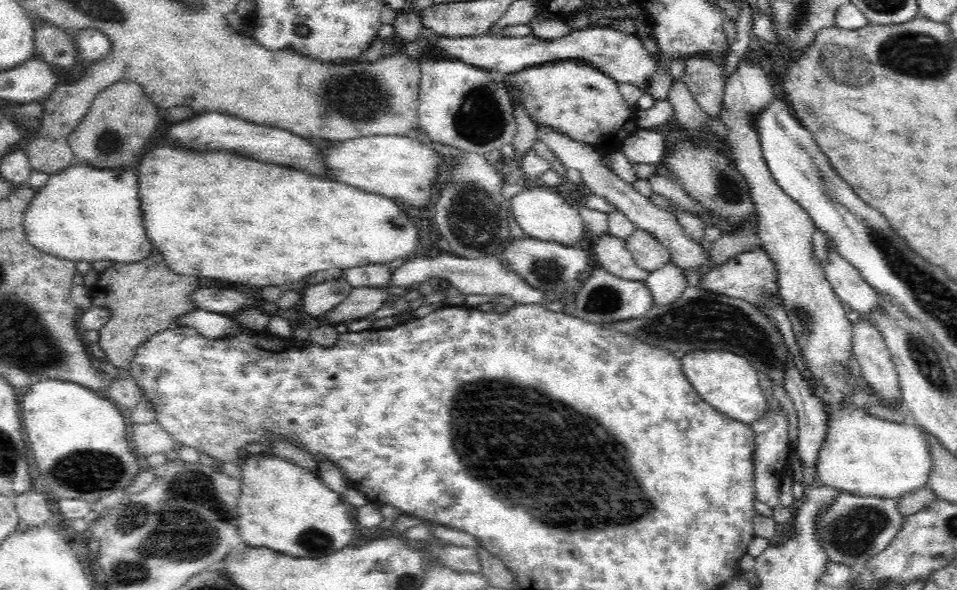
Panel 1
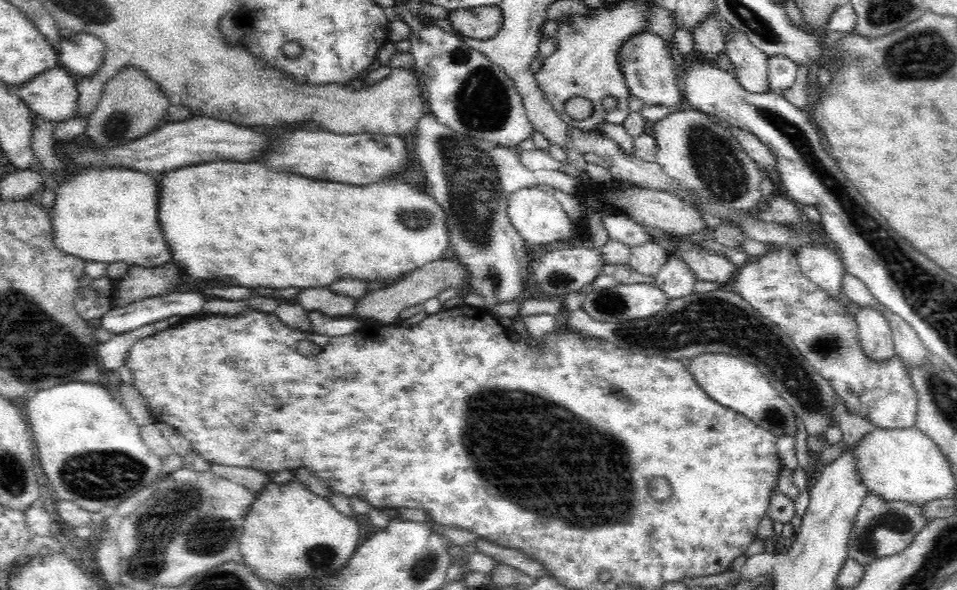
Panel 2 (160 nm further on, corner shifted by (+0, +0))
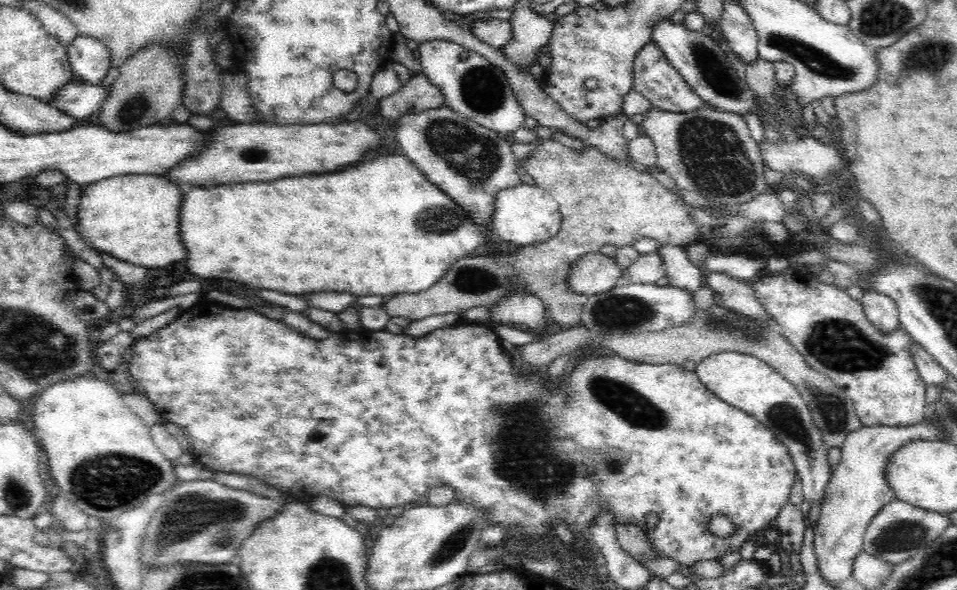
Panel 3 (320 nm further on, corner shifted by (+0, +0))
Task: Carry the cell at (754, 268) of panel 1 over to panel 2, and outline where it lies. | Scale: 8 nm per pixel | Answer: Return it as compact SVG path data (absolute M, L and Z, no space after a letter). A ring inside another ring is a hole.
M776 249L763 257L750 258L746 266L738 268L732 282L728 282L728 290L740 295L790 336L802 356L828 379L854 414L888 430L915 426L918 393L903 360L899 355L892 355L878 363L868 357L860 347L858 323L850 309L804 276L794 252Z

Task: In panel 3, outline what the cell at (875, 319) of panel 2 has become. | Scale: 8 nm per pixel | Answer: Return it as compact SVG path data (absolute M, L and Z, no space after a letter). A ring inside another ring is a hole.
M874 290L864 292L861 298L866 316L882 333L891 333L900 327L898 307L890 296L880 294Z

